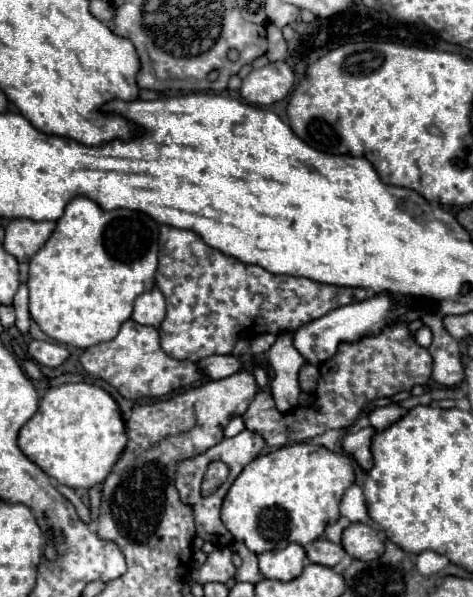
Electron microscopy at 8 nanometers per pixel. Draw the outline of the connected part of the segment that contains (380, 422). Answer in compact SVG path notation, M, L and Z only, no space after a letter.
M388 404L384 408L376 408L372 414L370 414L370 424L376 428L376 430L384 430L388 426L392 426L396 420L400 420L408 410L398 406L398 404Z

